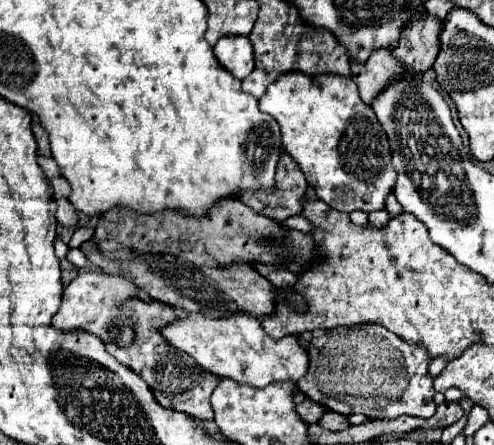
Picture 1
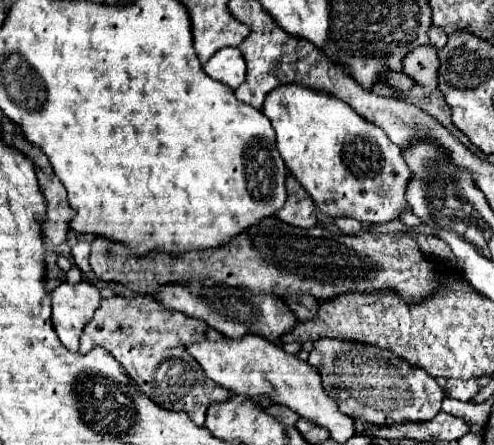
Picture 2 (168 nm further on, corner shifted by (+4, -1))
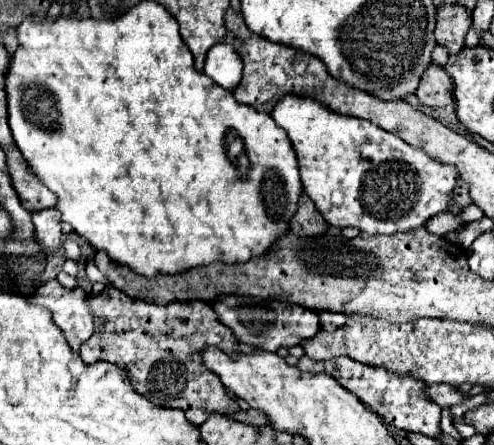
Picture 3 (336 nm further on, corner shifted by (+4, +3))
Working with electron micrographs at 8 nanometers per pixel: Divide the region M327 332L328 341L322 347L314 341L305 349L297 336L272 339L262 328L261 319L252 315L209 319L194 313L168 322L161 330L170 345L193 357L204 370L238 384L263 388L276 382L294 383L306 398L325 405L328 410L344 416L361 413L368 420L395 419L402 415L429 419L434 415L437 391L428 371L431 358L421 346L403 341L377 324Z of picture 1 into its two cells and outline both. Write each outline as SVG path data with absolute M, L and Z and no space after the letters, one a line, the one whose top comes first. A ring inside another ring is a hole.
M192 313L176 322L168 322L161 334L175 349L193 357L204 370L238 384L257 388L276 382L299 384L308 372L309 351L298 343L297 336L272 339L262 328L261 319L252 315L233 314L231 318L209 319Z
M361 324L334 328L327 331L328 341L318 347L314 341L307 349L310 363L306 376L297 384L306 398L325 405L328 410L347 416L352 413L366 415L368 420L395 419L402 415L429 419L436 412L433 377L428 371L430 355L421 348L403 341L391 331L377 324Z

